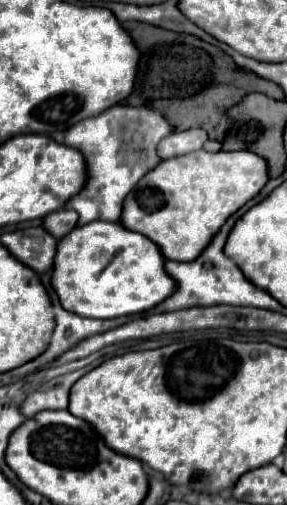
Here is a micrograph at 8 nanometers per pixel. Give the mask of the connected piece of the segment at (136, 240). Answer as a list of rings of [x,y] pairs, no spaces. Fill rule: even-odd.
[[[94,220],[86,226],[76,226],[58,242],[50,284],[66,310],[86,318],[118,318],[150,310],[174,292],[174,282],[170,282],[170,276],[162,270],[162,262],[162,252],[144,234],[124,228],[120,222]]]

